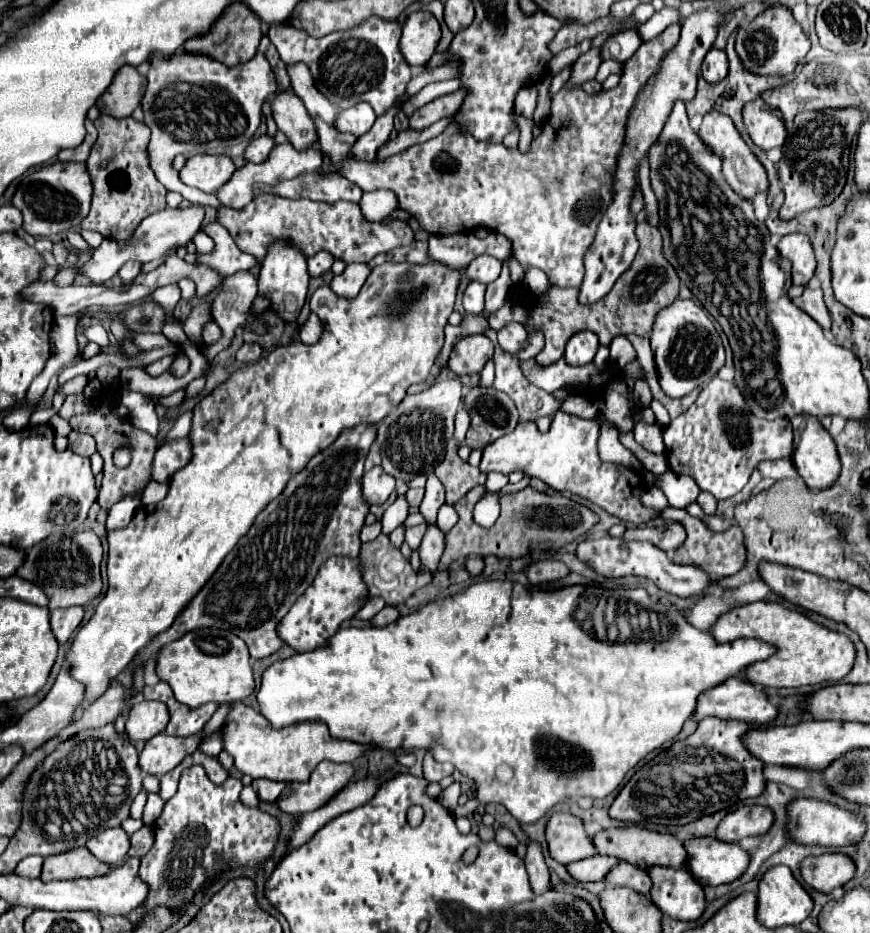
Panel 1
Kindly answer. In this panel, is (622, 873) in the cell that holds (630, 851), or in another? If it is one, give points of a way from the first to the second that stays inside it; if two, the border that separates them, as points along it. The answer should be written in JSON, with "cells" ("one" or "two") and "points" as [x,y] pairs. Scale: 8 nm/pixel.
{"cells":"two","points":[[619,860],[627,861],[628,863],[632,863],[632,865],[637,865],[642,869],[646,869]]}

